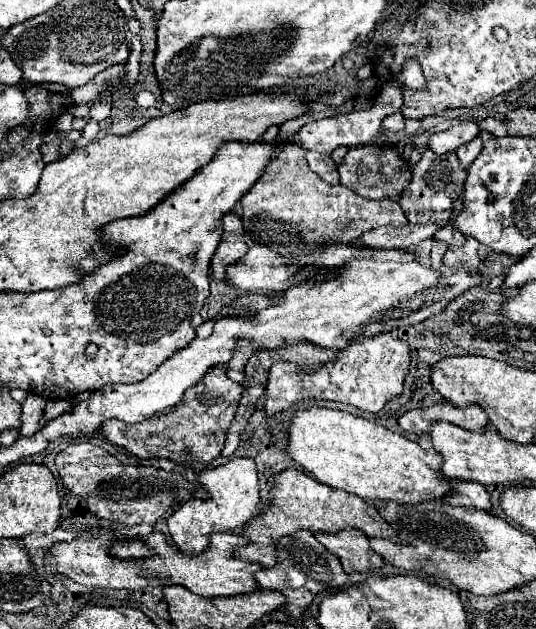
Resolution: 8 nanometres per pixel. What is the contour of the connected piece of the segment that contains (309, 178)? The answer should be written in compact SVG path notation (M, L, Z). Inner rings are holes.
M286 144L286 148L278 154L278 158L266 168L266 172L258 178L258 182L250 188L248 194L242 196L242 208L244 208L244 228L246 234L256 240L258 244L270 248L270 250L280 250L282 254L300 254L302 250L312 250L312 246L318 242L352 242L366 230L374 230L380 226L404 226L406 214L400 208L398 202L394 200L368 200L358 194L354 194L346 186L330 186L326 184L318 174L314 174L308 164L306 164L306 150L298 144Z

